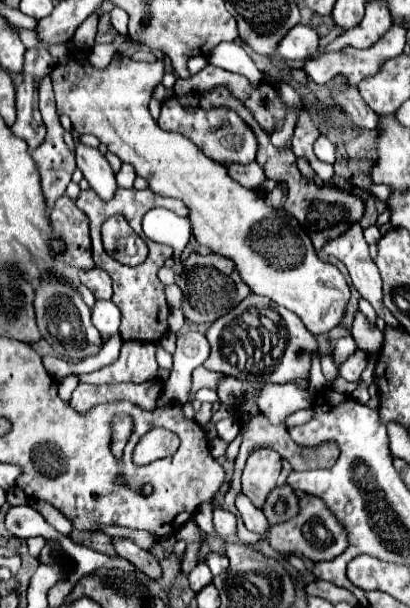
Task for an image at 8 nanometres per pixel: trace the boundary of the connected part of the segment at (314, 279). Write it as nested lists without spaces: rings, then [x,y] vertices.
[[[69,53],[67,63],[55,65],[51,69],[57,115],[67,115],[73,123],[73,129],[79,135],[81,133],[95,135],[123,163],[131,163],[141,177],[149,179],[149,187],[155,193],[181,199],[189,209],[195,239],[201,245],[209,247],[213,253],[233,259],[239,269],[239,275],[243,277],[243,281],[249,285],[253,293],[265,295],[277,305],[291,309],[295,315],[301,317],[301,321],[307,325],[307,329],[311,329],[311,333],[315,335],[329,333],[333,327],[341,323],[351,297],[345,277],[335,265],[327,265],[317,259],[309,237],[293,217],[289,225],[289,217],[281,211],[275,211],[275,223],[273,223],[273,207],[267,205],[255,191],[245,189],[235,179],[231,179],[227,173],[227,167],[205,157],[187,137],[179,133],[177,135],[167,133],[153,121],[147,109],[147,101],[151,99],[151,91],[161,81],[161,77],[163,77],[163,61],[141,63],[127,55],[115,53],[107,67],[97,69],[91,65],[89,55]]]

